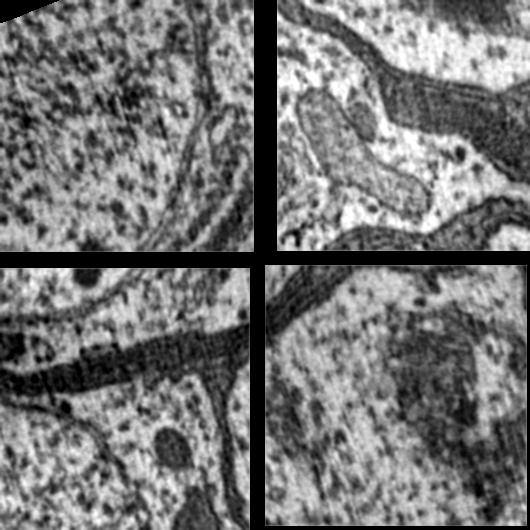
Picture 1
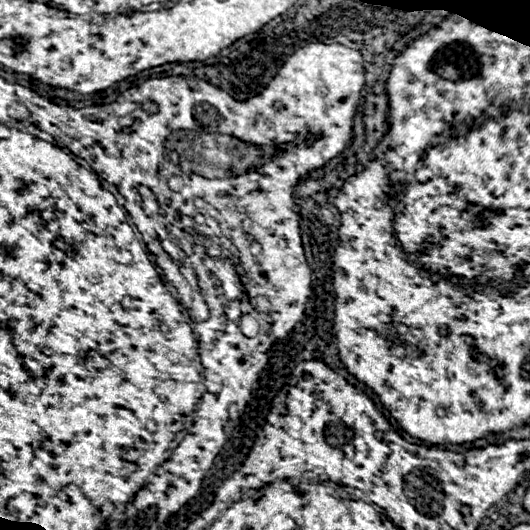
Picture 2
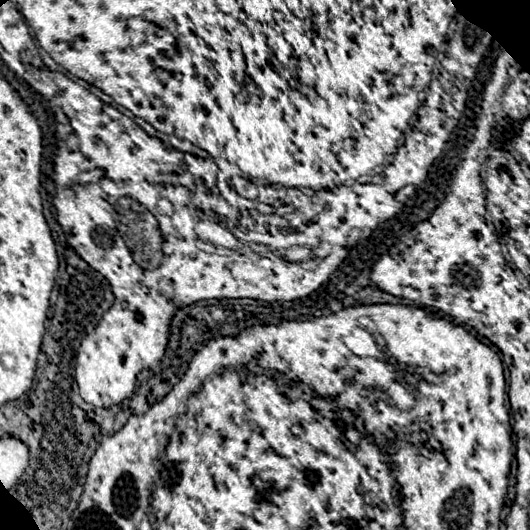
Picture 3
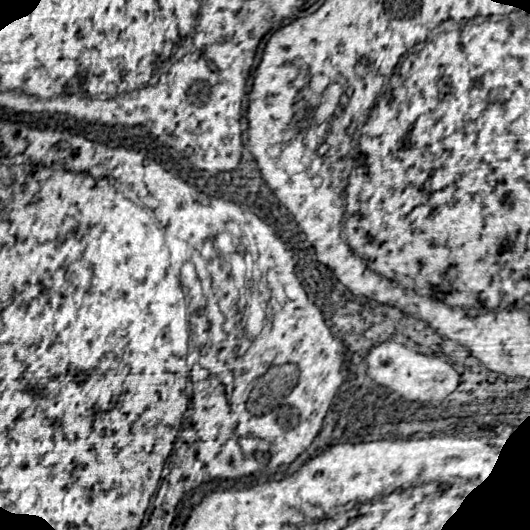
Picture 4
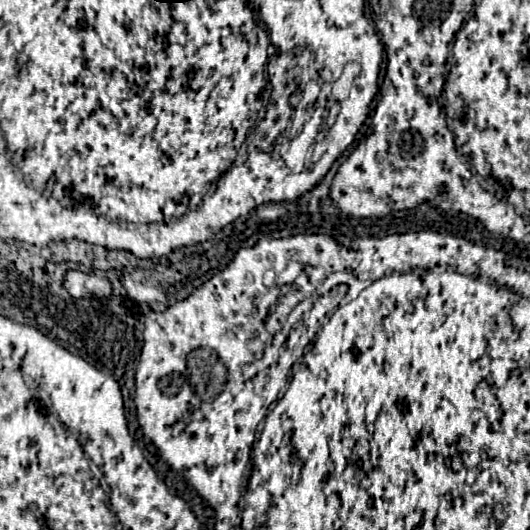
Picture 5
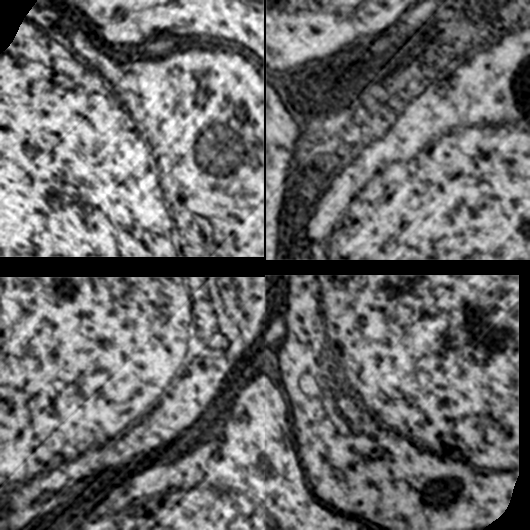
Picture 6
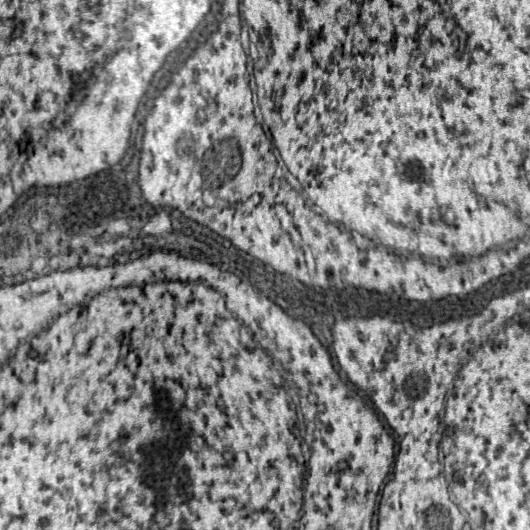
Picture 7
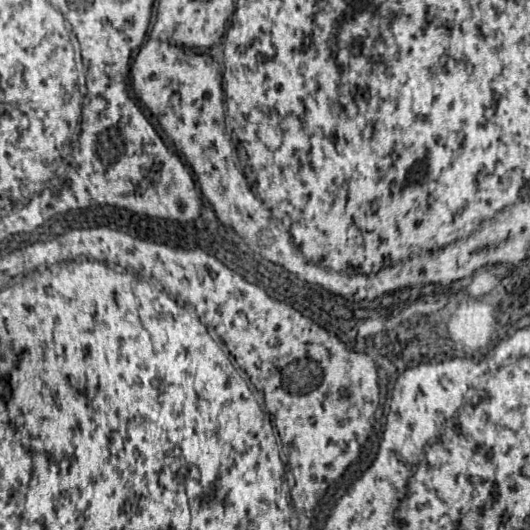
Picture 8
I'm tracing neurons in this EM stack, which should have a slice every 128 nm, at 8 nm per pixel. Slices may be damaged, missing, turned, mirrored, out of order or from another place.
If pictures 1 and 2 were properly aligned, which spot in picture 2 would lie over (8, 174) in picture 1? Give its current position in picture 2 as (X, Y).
(39, 405)

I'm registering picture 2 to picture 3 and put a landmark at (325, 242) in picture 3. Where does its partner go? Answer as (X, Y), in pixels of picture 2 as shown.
(255, 330)

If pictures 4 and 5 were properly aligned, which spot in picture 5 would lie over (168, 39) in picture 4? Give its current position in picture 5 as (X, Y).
(468, 109)

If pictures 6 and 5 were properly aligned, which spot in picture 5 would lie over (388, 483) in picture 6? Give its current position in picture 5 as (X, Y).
(327, 29)

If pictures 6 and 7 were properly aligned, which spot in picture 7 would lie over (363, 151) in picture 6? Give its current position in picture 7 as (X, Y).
(118, 269)

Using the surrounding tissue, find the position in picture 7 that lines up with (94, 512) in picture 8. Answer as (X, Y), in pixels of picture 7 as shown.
(436, 33)

